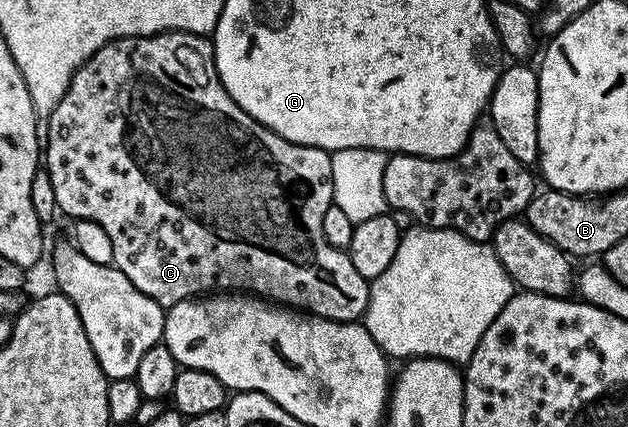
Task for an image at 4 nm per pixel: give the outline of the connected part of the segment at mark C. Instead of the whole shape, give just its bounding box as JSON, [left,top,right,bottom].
[43,31,370,323]

